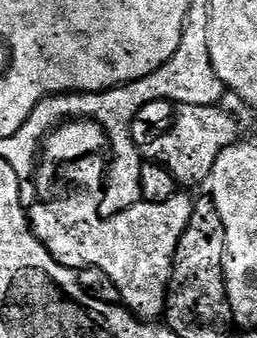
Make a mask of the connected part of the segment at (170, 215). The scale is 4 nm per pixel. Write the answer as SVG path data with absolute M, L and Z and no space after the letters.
M177 194L169 198L169 202L146 202L142 208L144 213L121 210L113 222L105 220L101 226L91 226L88 230L69 231L58 251L67 252L61 256L61 262L68 270L105 270L109 278L113 278L113 286L117 286L124 307L141 320L155 322L166 311L172 266L181 234L185 234L185 226L189 226L189 214L193 214L193 200Z

